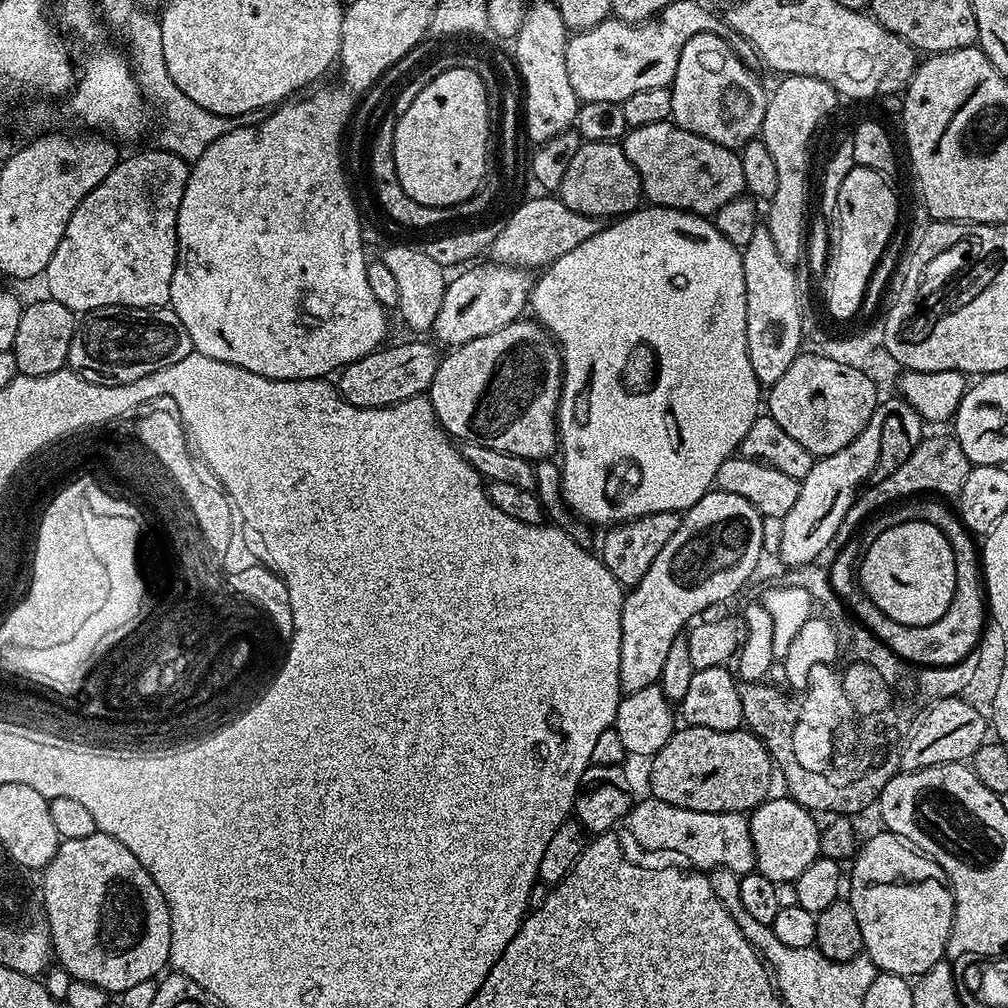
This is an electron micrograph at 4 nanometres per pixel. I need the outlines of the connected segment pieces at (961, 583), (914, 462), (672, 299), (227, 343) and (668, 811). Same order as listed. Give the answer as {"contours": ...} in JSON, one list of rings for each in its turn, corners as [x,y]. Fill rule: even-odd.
{"contours":[[[[932,498],[925,500],[928,500],[925,504],[908,502],[903,506],[897,507],[900,509],[897,510],[896,516],[892,512],[885,511],[879,518],[869,519],[866,527],[863,529],[863,532],[865,531],[863,539],[870,541],[882,530],[886,530],[891,524],[895,524],[901,520],[925,520],[934,526],[938,526],[938,530],[942,530],[946,534],[946,538],[954,550],[954,562],[956,563],[956,589],[960,592],[960,656],[964,659],[975,649],[980,640],[980,636],[984,632],[986,623],[986,593],[982,576],[964,576],[964,568],[972,568],[972,564],[982,564],[982,556],[978,551],[977,541],[976,544],[972,541],[975,540],[973,533],[964,527],[964,523],[960,521],[959,515],[957,515],[953,509],[951,512],[951,510],[944,505],[947,503],[937,502]],[[880,518],[881,520],[876,520]]],[[[951,435],[932,436],[929,440],[927,438],[921,439],[913,448],[916,449],[889,476],[882,477],[873,488],[871,486],[865,487],[857,495],[856,500],[850,506],[850,510],[842,522],[842,526],[838,526],[838,534],[835,539],[837,545],[843,546],[849,543],[853,539],[852,531],[856,527],[859,529],[869,517],[879,513],[881,509],[888,506],[883,506],[883,504],[888,504],[891,500],[904,502],[909,498],[919,497],[916,496],[919,492],[928,492],[924,494],[935,494],[940,498],[948,498],[944,496],[952,496],[952,498],[959,497],[962,486],[968,477],[968,471],[974,466],[968,461],[966,454],[962,454],[960,443]],[[932,492],[937,492],[937,494]]],[[[641,206],[627,216],[605,223],[594,238],[586,238],[582,246],[574,246],[570,254],[562,254],[562,258],[547,265],[535,277],[530,312],[552,333],[552,339],[564,357],[564,384],[560,388],[560,405],[556,411],[558,463],[564,500],[581,521],[611,526],[651,512],[683,513],[707,492],[713,491],[718,466],[739,449],[742,438],[746,438],[746,430],[750,430],[756,417],[761,415],[762,386],[758,378],[754,378],[750,354],[746,350],[746,282],[742,252],[722,238],[709,217],[677,208]]],[[[324,88],[305,100],[300,99],[285,102],[269,111],[265,115],[269,116],[261,124],[245,123],[222,134],[191,165],[186,190],[178,206],[176,265],[170,278],[170,307],[185,326],[193,349],[206,358],[233,364],[242,370],[250,370],[250,374],[271,380],[319,380],[331,377],[331,372],[339,373],[344,365],[375,352],[389,339],[389,313],[370,290],[370,260],[364,257],[364,232],[360,229],[362,217],[356,208],[342,154],[340,158],[340,139],[344,136],[344,127],[348,124],[352,108],[354,112],[354,102],[352,106],[351,98],[340,88]]],[[[655,798],[648,800],[637,799],[632,809],[622,821],[622,828],[628,831],[628,836],[640,848],[648,852],[677,852],[684,860],[689,860],[691,867],[696,870],[711,870],[725,868],[734,870],[736,876],[745,876],[748,872],[756,871],[756,855],[754,842],[750,838],[748,816],[743,812],[695,812],[682,810],[678,806],[670,806]]]]}

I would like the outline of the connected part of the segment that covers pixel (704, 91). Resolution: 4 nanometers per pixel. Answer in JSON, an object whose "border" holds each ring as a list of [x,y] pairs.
{"border":[[[709,32],[694,35],[682,48],[678,68],[670,85],[671,121],[682,129],[690,130],[708,141],[714,141],[715,144],[733,150],[742,148],[746,142],[759,135],[768,97],[766,88],[764,92],[763,86],[752,71],[754,70],[733,51],[731,43],[725,37]]]}

